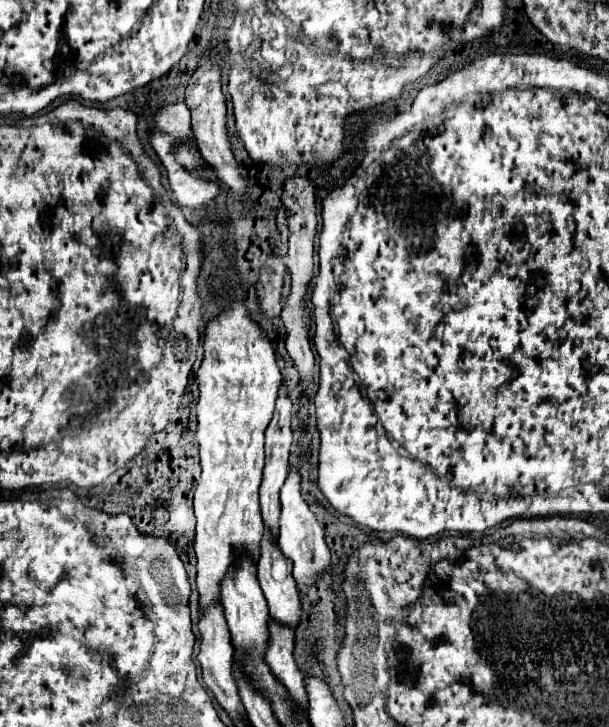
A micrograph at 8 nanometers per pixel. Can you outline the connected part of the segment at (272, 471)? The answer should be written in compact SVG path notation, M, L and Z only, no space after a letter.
M280 387L280 397L276 401L274 417L266 429L266 467L264 467L264 479L260 485L260 507L262 507L264 529L268 529L272 533L274 541L278 539L278 527L280 527L280 523L278 523L278 519L280 519L280 489L288 475L288 459L290 459L290 447L292 447L290 421L292 421L292 401L288 399L286 389Z

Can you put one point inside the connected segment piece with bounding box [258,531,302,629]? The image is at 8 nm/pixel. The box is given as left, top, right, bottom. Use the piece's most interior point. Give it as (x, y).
(274, 569)

